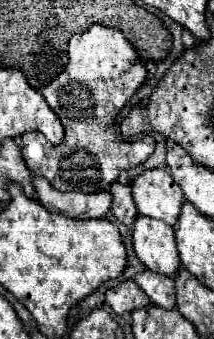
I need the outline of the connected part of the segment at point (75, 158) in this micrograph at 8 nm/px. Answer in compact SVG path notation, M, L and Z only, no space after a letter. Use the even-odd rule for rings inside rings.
M86 30L68 42L68 62L62 76L46 84L40 92L52 112L60 118L66 134L60 146L50 146L44 134L26 132L18 138L24 162L36 176L46 178L56 190L102 192L108 190L122 170L140 166L154 150L154 142L132 144L120 138L116 116L146 82L146 68L132 44L120 30Z

